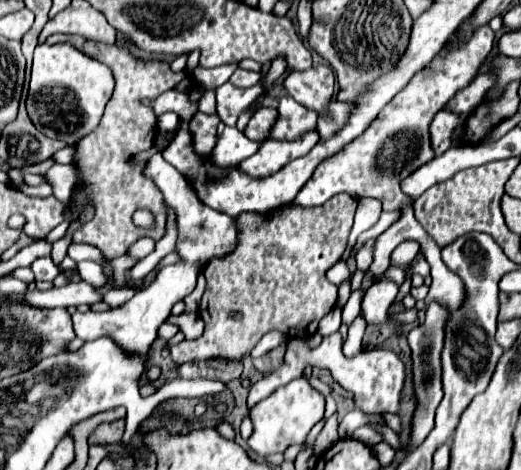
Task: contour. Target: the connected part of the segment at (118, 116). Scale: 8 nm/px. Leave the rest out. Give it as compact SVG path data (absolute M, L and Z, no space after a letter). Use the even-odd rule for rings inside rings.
M85 41L81 51L101 63L105 63L113 75L115 75L115 91L105 107L105 115L95 131L91 131L87 137L79 141L77 149L77 163L81 167L81 185L85 189L85 199L91 199L95 205L95 217L83 225L75 235L73 241L77 243L91 243L97 245L105 257L119 257L123 255L131 243L135 243L141 237L153 237L159 241L165 233L165 207L163 207L163 195L159 193L159 187L141 175L143 165L129 165L131 155L137 155L139 151L151 149L153 145L153 125L155 125L155 113L151 107L145 107L141 99L155 99L167 89L173 89L175 83L189 77L187 71L173 73L169 63L165 61L143 61L137 59L127 47L123 45L103 45ZM137 209L149 209L155 217L153 229L139 229L133 223L133 213Z

